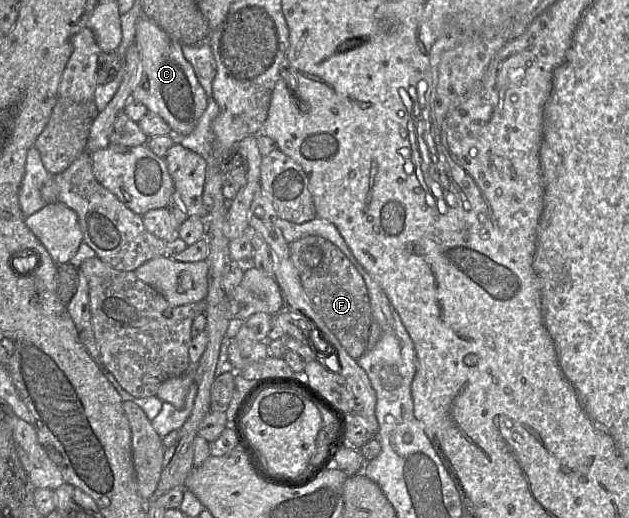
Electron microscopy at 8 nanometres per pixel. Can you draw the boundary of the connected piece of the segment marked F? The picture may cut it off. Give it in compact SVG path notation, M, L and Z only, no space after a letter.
M305 236L288 244L304 292L318 317L354 359L368 350L372 314L366 283L346 255L321 236Z

